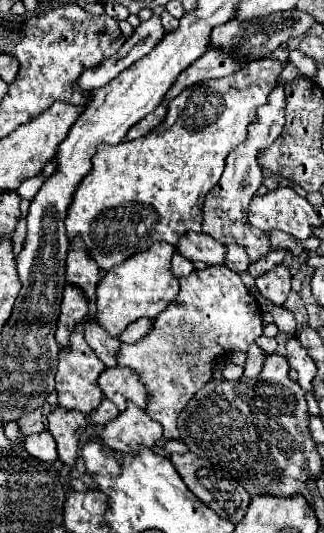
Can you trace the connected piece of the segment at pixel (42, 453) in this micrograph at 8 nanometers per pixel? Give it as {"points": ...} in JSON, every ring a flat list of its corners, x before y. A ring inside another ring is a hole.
{"points":[[47,430,27,436,25,448,27,448,27,452,31,452,35,458,39,458,43,462,55,462,57,460,57,442]]}

